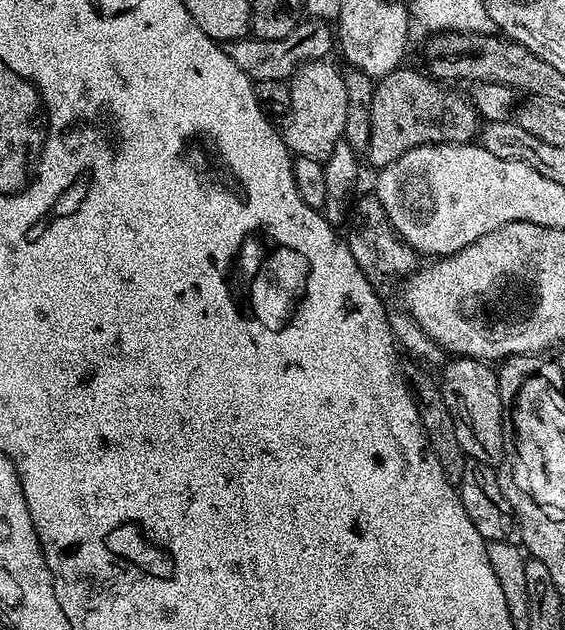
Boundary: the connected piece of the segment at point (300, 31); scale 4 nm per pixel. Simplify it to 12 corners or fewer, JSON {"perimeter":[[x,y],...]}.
{"perimeter":[[308,18],[277,41],[244,37],[226,44],[255,83],[287,81],[326,60],[333,27]]}

